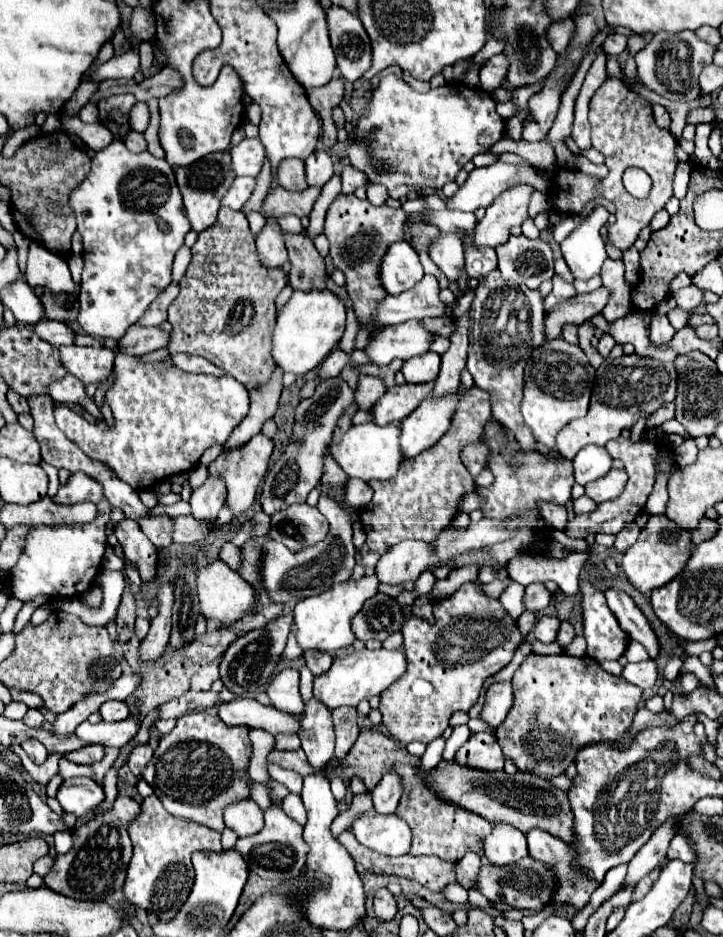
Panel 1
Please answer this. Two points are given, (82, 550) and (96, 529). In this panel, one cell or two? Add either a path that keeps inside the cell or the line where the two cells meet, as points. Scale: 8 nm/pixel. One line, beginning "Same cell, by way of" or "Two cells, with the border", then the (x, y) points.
Same cell, by way of (86, 540)

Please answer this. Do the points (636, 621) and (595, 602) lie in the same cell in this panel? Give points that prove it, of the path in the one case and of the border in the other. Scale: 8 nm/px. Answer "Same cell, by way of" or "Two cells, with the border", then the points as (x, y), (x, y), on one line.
Two cells, with the border (602, 588), (608, 608), (612, 610), (614, 616), (618, 619), (618, 624), (620, 624), (622, 630), (625, 630), (625, 633), (628, 633), (631, 641)

